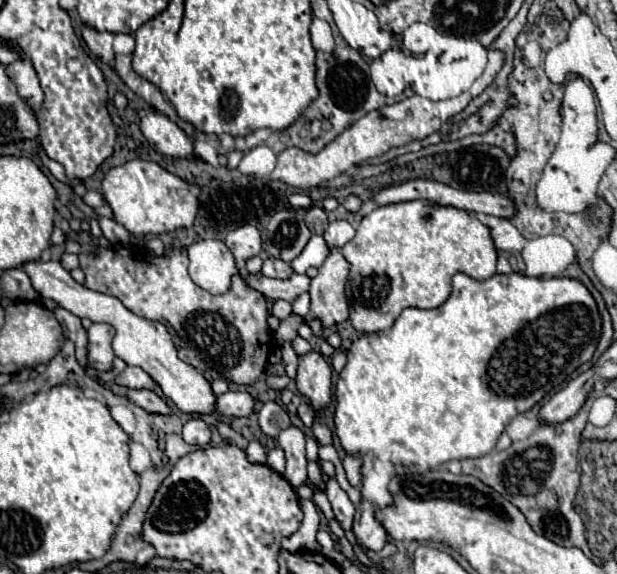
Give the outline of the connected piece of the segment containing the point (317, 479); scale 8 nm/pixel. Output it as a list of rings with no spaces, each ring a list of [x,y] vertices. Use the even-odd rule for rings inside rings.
[[[308,461],[307,471],[310,485],[325,492],[326,483],[322,480],[322,473],[319,465],[316,462]]]

